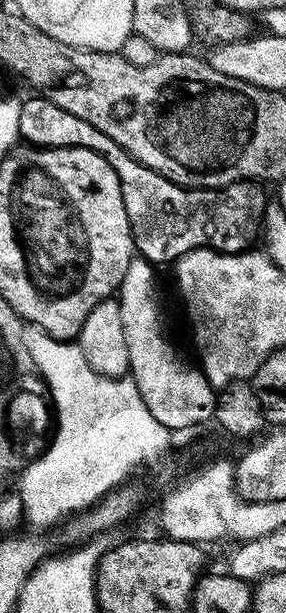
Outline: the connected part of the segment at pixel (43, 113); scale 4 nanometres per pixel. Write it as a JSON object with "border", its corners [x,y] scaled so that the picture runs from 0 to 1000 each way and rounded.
{"border":[[[115,157],[129,160],[84,162],[73,166],[66,183],[70,230],[105,238],[175,238],[178,241],[220,241],[224,238],[287,238],[374,261],[388,274],[402,274],[402,287],[416,287],[416,300],[430,313],[430,339],[444,339],[444,359],[458,365],[458,385],[465,387],[465,406],[490,419],[524,431],[549,427],[615,429],[654,411],[671,408],[769,408],[776,414],[836,414],[874,406],[885,393],[902,393],[920,375],[934,323],[927,323],[923,302],[895,295],[815,297],[801,303],[780,303],[752,310],[682,310],[643,303],[619,303],[598,294],[584,294],[552,277],[514,274],[497,264],[476,264],[458,253],[388,222],[360,222],[332,202],[304,196],[276,196],[276,189],[248,189],[248,183],[220,183],[164,157]]]}

